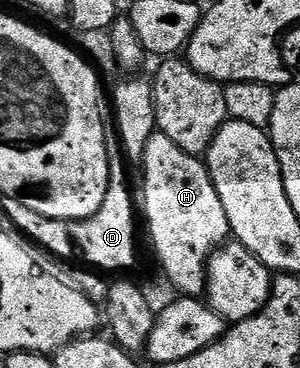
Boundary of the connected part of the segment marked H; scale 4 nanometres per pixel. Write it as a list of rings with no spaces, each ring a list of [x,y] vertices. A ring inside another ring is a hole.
[[[159,131],[147,139],[147,151],[143,151],[139,169],[145,172],[145,221],[149,224],[149,237],[153,240],[157,261],[166,279],[178,289],[178,294],[200,298],[205,292],[205,271],[210,257],[231,237],[227,211],[223,211],[223,203],[219,199],[219,191],[215,191],[215,183],[211,183],[209,169],[201,157],[187,155],[183,147],[175,147],[175,143]]]

